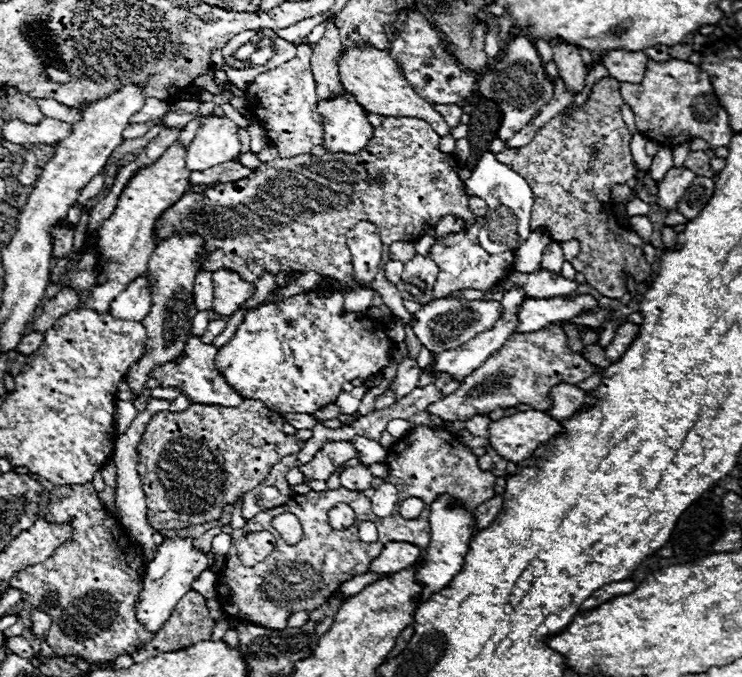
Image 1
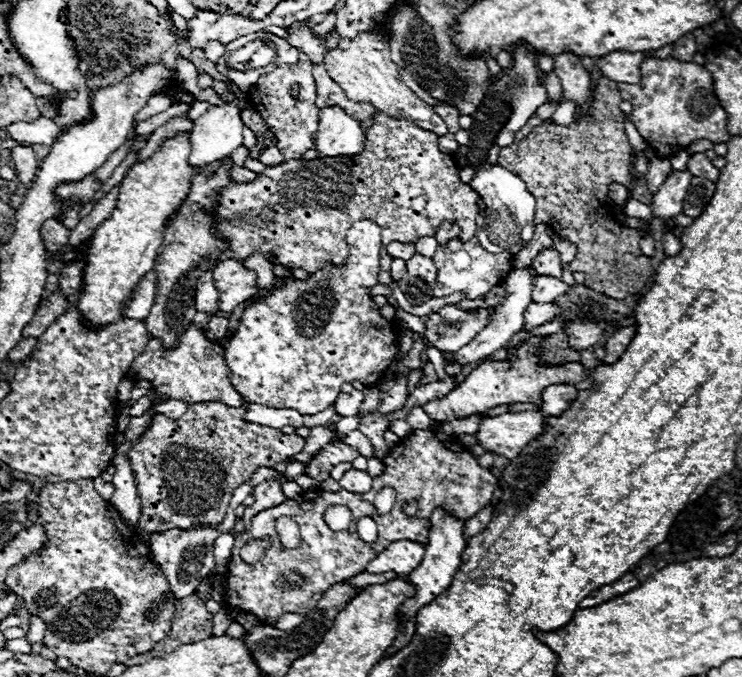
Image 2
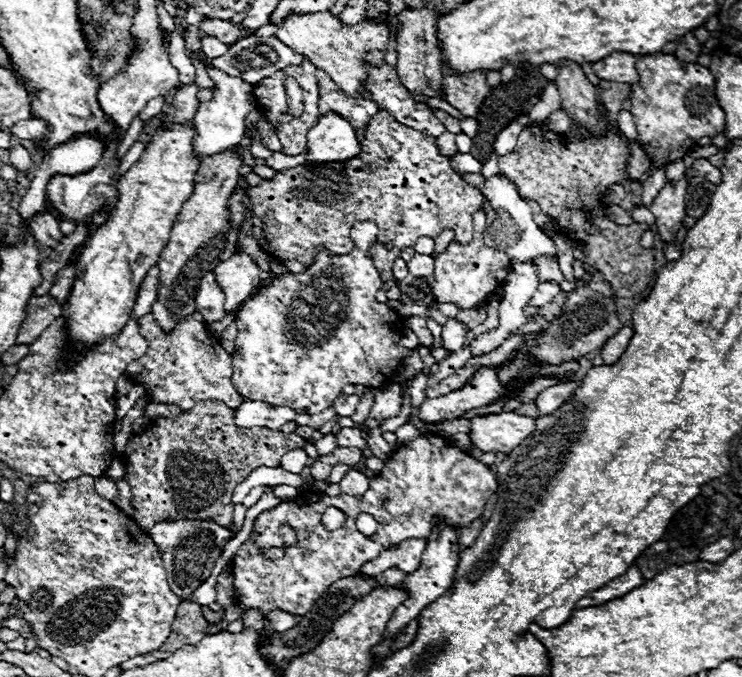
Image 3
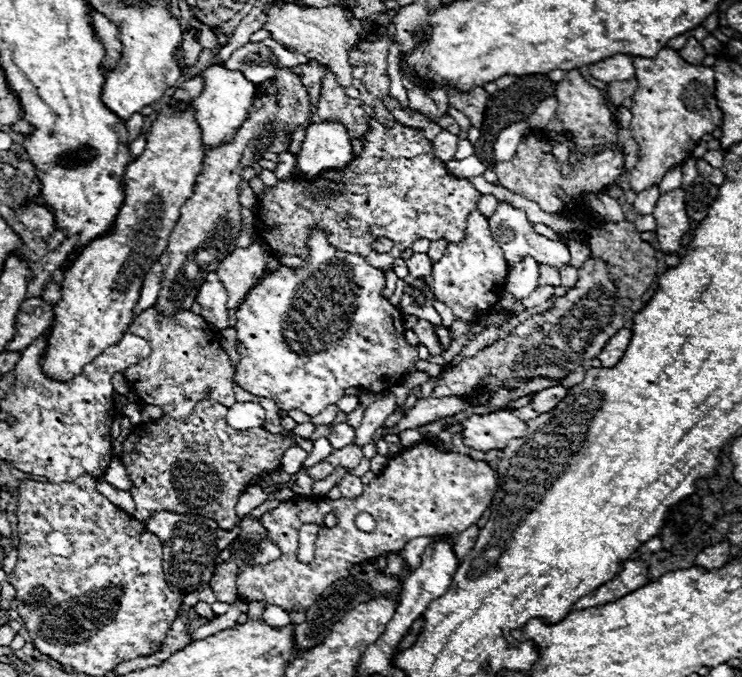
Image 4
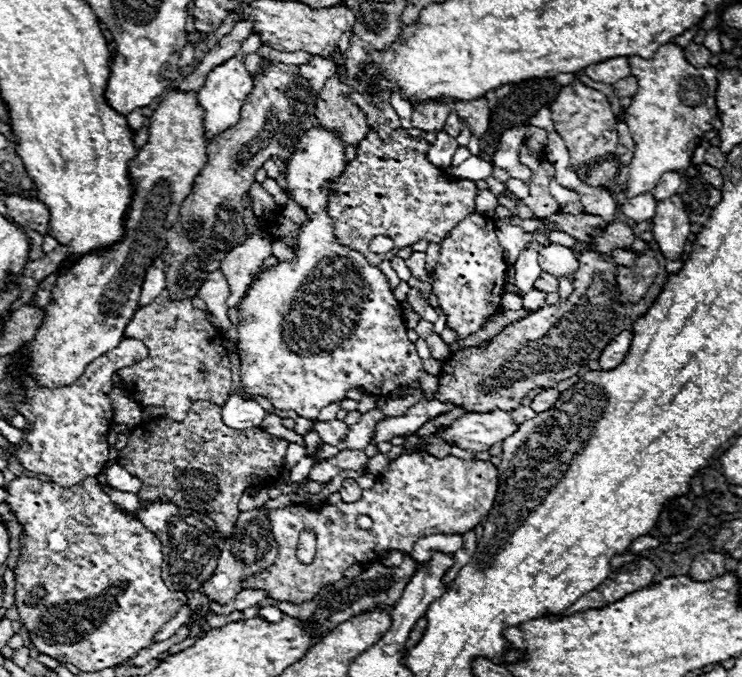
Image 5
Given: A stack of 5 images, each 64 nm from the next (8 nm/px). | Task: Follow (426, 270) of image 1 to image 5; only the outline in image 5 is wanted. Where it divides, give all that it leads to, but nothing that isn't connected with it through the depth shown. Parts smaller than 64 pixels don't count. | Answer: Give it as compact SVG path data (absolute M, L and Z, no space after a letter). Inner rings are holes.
M412 252L412 256L406 260L406 266L412 270L412 276L426 276L426 252Z

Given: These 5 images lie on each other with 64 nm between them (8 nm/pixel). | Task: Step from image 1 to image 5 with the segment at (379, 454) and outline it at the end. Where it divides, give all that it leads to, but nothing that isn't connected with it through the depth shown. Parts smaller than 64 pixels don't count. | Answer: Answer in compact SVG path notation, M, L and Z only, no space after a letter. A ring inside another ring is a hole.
M314 420L314 426L310 432L316 432L320 436L320 440L326 444L338 444L346 436L346 430L348 430L348 426L340 420L326 420L326 422Z

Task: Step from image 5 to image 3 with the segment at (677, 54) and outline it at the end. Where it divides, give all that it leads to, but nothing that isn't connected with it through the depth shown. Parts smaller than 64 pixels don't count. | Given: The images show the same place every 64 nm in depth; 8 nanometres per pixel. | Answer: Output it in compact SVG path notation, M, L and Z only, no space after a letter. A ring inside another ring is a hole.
M653 54L641 56L636 62L638 70L638 84L632 86L630 102L632 102L632 116L638 130L638 142L642 144L642 150L650 158L650 168L636 180L644 184L652 172L660 166L668 166L670 162L676 162L688 154L688 148L692 148L702 136L716 136L724 130L724 112L718 106L718 100L714 96L714 76L706 66L700 64L688 64L678 60L674 54Z

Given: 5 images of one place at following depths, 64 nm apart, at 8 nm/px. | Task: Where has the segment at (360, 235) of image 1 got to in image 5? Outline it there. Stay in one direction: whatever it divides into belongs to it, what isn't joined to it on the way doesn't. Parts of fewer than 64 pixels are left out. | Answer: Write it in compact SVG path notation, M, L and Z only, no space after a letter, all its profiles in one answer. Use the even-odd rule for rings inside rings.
M322 126L308 130L286 164L286 182L292 200L306 210L306 222L300 224L296 236L294 258L290 262L278 260L278 264L264 268L258 278L246 290L238 312L238 356L242 388L248 394L264 396L274 408L294 410L298 416L314 420L320 410L336 400L344 400L344 392L350 388L362 388L374 396L390 396L396 388L406 390L412 382L420 382L420 390L426 400L434 400L438 392L438 376L424 370L422 358L416 354L414 342L408 340L406 324L402 318L402 304L394 298L388 278L380 268L372 266L360 252L342 246L334 236L334 220L328 216L330 184L346 168L344 144L340 138Z

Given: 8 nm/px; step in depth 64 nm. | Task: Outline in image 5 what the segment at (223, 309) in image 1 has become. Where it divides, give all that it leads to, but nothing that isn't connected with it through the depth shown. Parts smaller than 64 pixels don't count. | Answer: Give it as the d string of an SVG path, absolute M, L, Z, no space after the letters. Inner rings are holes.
M258 230L250 238L246 238L244 244L238 244L222 258L220 268L224 270L224 276L230 286L230 296L226 302L228 308L236 308L242 302L248 286L260 274L264 258L268 258L270 254L272 238L266 232Z

